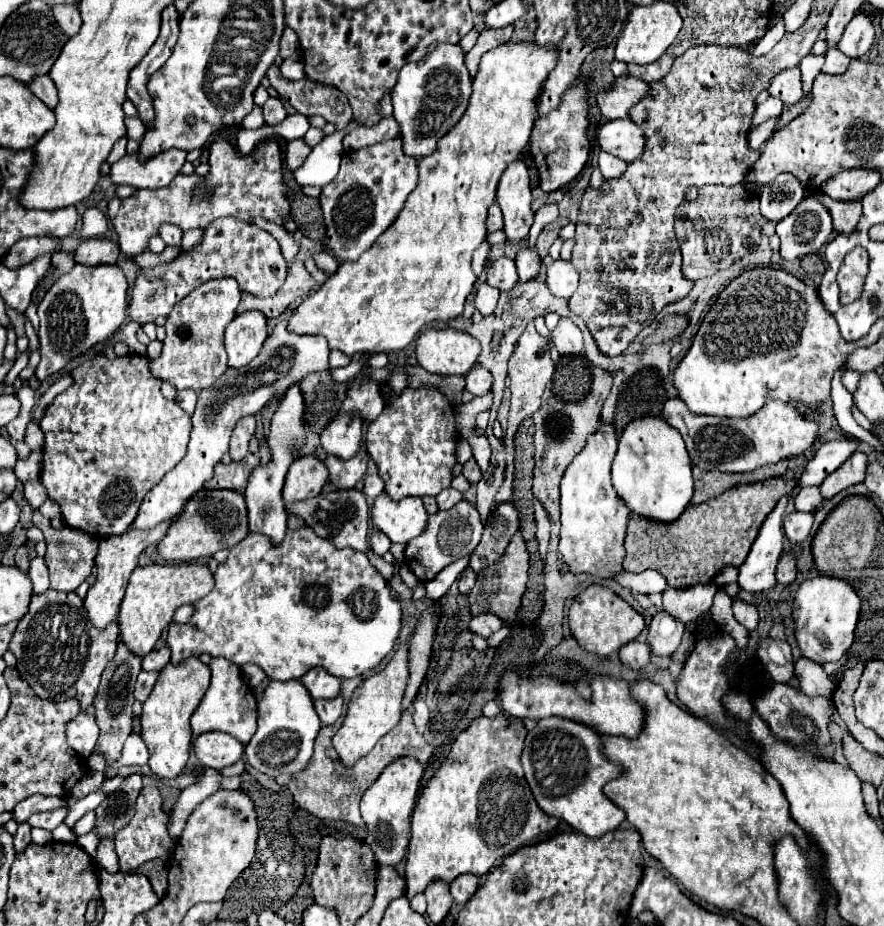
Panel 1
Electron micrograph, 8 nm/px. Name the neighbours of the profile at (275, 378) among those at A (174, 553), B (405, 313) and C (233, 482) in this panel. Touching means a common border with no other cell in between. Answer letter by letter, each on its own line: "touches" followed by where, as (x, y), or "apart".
A: touches (185, 503)
B: touches (308, 334)
C: touches (212, 474)

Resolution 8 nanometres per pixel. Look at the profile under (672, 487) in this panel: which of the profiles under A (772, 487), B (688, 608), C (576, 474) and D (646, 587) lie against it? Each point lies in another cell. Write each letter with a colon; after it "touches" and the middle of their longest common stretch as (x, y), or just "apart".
A: touches (657, 519)
B: apart
C: touches (611, 477)
D: apart

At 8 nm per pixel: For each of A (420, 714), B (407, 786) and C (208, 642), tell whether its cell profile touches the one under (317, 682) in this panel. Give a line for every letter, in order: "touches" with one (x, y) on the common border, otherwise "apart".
A: apart
B: apart
C: touches (324, 669)

